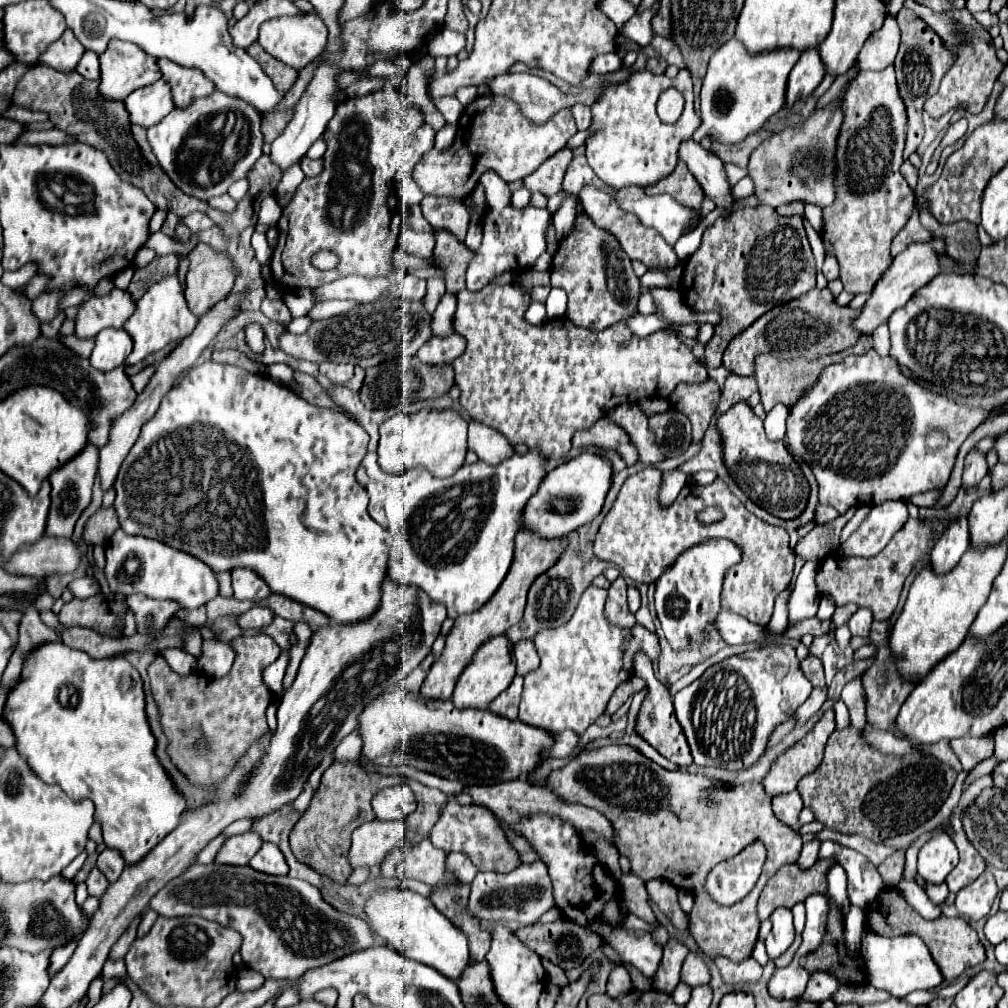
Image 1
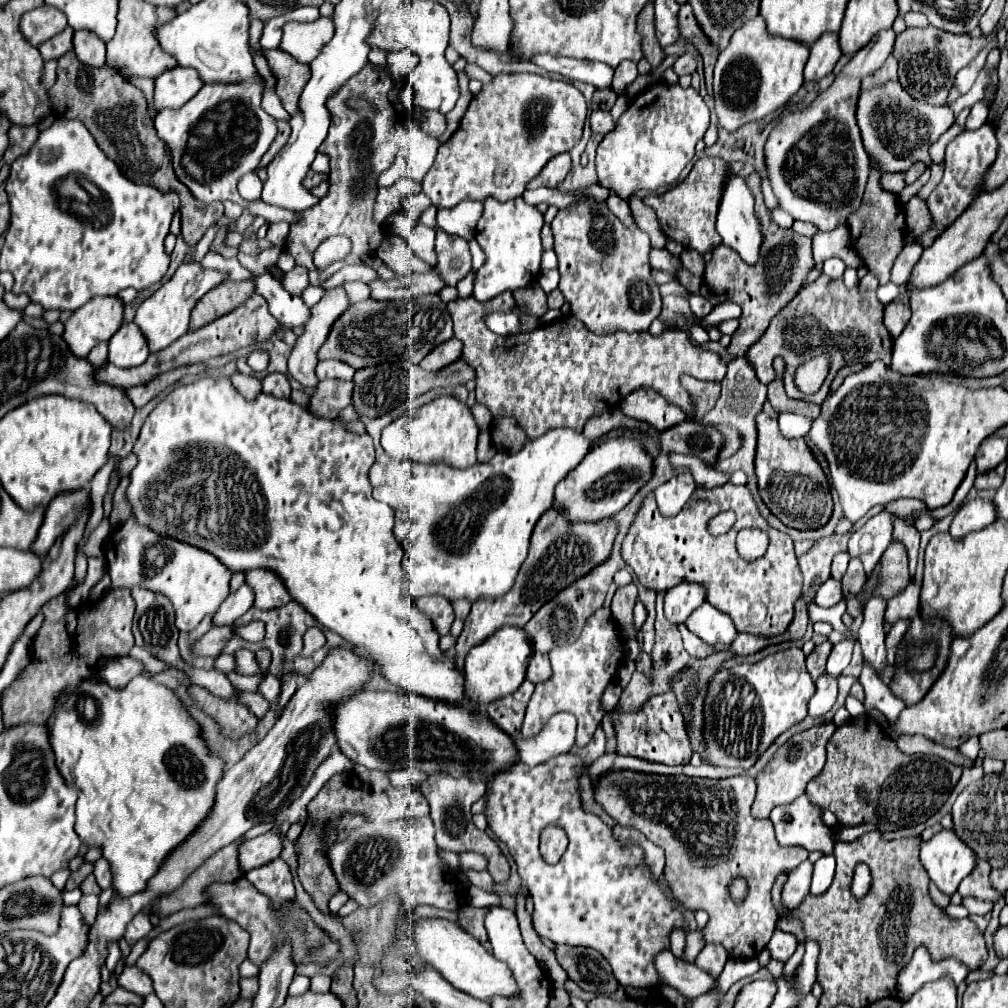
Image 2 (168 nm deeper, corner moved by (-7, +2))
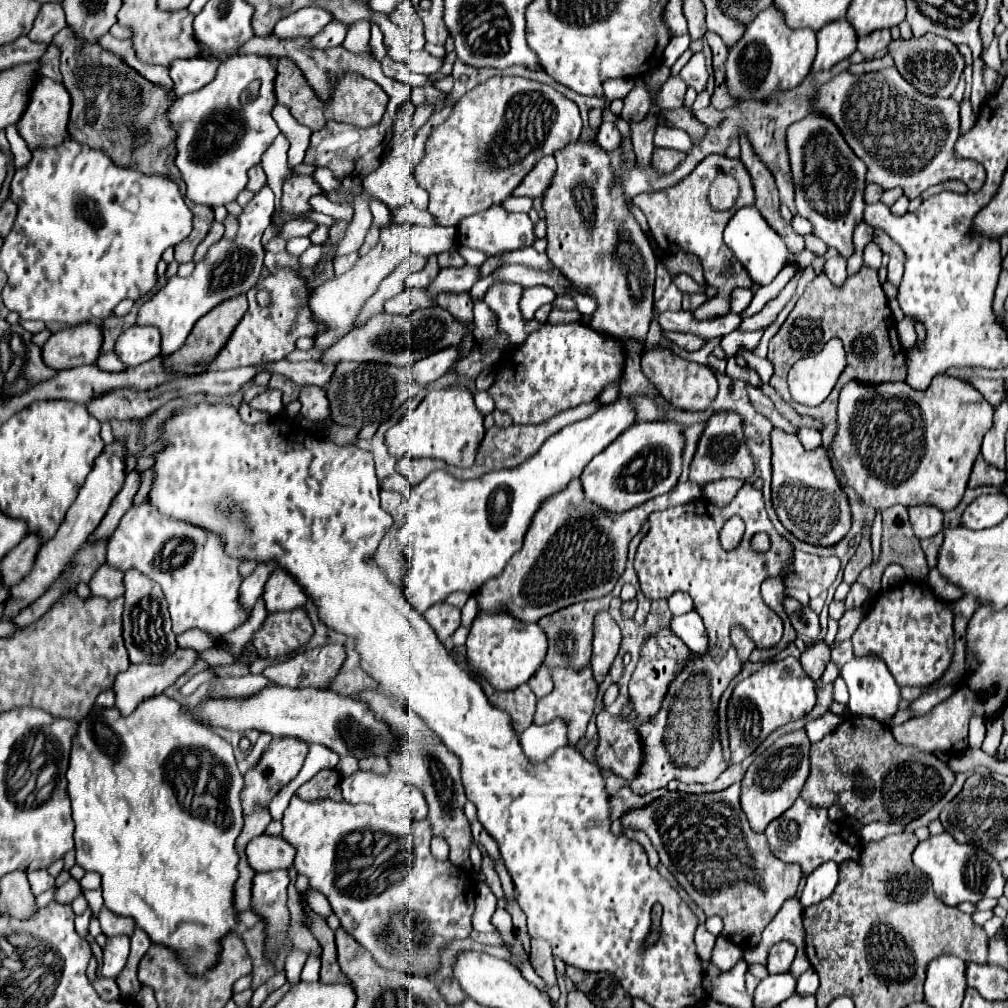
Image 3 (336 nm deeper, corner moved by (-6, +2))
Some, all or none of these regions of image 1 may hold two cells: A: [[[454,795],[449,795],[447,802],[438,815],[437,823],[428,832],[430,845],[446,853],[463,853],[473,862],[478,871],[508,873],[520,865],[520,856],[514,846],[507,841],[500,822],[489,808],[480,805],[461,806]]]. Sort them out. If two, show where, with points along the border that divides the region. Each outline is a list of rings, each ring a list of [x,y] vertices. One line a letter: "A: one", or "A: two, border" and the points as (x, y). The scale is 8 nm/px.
A: one

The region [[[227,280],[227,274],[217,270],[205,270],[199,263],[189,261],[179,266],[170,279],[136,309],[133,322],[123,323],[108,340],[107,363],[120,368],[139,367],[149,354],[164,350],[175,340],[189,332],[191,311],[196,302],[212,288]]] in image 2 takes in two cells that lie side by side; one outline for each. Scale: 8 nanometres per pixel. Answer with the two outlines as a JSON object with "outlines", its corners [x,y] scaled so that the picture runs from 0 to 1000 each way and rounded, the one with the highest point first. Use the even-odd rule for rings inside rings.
{"outlines":[[[[188,259],[178,264],[169,277],[156,288],[147,297],[140,300],[135,307],[135,313],[132,320],[139,325],[147,340],[148,351],[153,351],[163,347],[174,337],[188,329],[189,309],[193,306],[194,300],[210,286],[217,285],[218,281],[225,278],[225,272],[215,268],[203,268],[197,261]]],[[[132,319],[122,320],[106,342],[106,360],[119,365],[138,364],[148,352],[143,330]]]]}

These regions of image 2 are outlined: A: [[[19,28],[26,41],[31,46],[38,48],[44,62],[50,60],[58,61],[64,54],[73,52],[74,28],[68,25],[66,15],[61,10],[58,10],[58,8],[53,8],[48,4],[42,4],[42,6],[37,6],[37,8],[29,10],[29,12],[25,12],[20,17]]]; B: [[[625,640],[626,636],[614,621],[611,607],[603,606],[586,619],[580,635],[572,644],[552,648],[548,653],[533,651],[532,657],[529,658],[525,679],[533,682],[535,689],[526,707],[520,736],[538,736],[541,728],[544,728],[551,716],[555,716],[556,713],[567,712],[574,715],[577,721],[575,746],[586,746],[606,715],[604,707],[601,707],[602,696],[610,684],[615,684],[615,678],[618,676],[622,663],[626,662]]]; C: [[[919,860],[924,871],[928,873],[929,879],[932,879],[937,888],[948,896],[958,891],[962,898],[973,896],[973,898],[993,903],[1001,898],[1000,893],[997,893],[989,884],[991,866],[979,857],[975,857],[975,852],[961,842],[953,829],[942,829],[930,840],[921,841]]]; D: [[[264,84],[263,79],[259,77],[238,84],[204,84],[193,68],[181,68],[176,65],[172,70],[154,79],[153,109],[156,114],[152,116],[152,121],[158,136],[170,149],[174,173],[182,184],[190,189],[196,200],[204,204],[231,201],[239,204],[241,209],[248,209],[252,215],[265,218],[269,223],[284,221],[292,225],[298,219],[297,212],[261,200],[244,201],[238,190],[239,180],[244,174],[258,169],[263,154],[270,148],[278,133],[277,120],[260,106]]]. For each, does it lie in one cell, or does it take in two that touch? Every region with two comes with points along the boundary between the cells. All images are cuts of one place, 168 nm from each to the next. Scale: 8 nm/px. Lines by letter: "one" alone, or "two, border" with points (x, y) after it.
A: two, border (69, 25), (52, 37), (45, 39), (37, 47)
B: two, border (548, 653), (551, 674), (546, 680), (534, 684)
C: two, border (976, 857), (974, 868), (959, 882), (957, 890)
D: two, border (204, 84), (179, 107), (175, 109), (162, 109), (156, 113)

